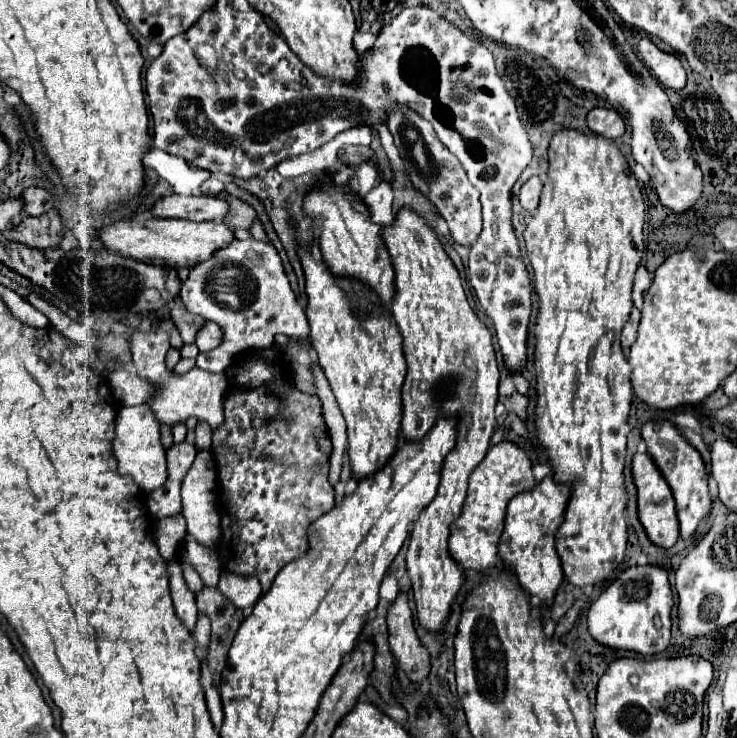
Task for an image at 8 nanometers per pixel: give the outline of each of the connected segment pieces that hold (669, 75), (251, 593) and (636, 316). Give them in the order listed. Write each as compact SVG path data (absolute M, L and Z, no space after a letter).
M648 37L638 43L638 57L648 67L648 71L670 89L682 89L686 85L686 71L676 55L660 51Z
M222 573L218 588L224 593L224 597L232 601L238 609L252 609L254 603L262 595L258 579L240 579L228 573Z
M634 307L634 309L632 309L632 313L630 313L628 323L626 323L626 325L624 325L624 329L622 329L622 347L624 347L624 349L628 349L628 347L634 343L638 321L640 321L640 311L636 311L636 307Z

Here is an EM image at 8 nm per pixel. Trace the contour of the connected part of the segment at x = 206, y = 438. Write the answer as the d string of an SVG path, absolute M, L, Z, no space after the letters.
M198 421L198 425L196 425L196 447L200 447L200 449L210 447L210 435L212 435L212 429L208 427L208 423Z

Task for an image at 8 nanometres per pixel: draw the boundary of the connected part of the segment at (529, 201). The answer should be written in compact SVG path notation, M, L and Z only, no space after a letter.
M538 177L528 179L522 189L520 189L520 203L526 211L536 211L538 203L540 203L540 193L542 193L542 181Z

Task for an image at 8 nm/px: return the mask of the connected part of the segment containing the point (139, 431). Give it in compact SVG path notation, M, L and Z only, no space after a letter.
M144 405L136 407L122 407L116 415L116 435L112 439L112 451L118 461L118 473L130 475L134 483L144 491L152 493L154 489L162 487L168 473L166 473L166 451L160 443L160 431L156 419L152 419L152 411Z

